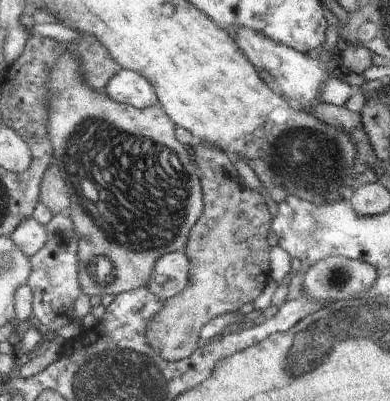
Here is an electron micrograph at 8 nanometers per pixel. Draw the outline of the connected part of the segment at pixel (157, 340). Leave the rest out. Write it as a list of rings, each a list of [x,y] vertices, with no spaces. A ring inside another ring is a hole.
[[[195,142],[194,144],[195,153],[192,149],[191,154],[200,171],[205,209],[197,225],[189,233],[189,243],[185,253],[189,257],[189,283],[181,293],[165,301],[163,309],[149,321],[145,329],[147,345],[168,362],[188,358],[198,348],[199,331],[207,322],[225,313],[237,312],[249,301],[254,302],[261,295],[270,278],[270,257],[268,256],[270,246],[267,243],[267,237],[271,229],[272,216],[267,209],[265,199],[257,190],[251,190],[245,186],[243,177],[239,175],[225,151],[207,143]]]

